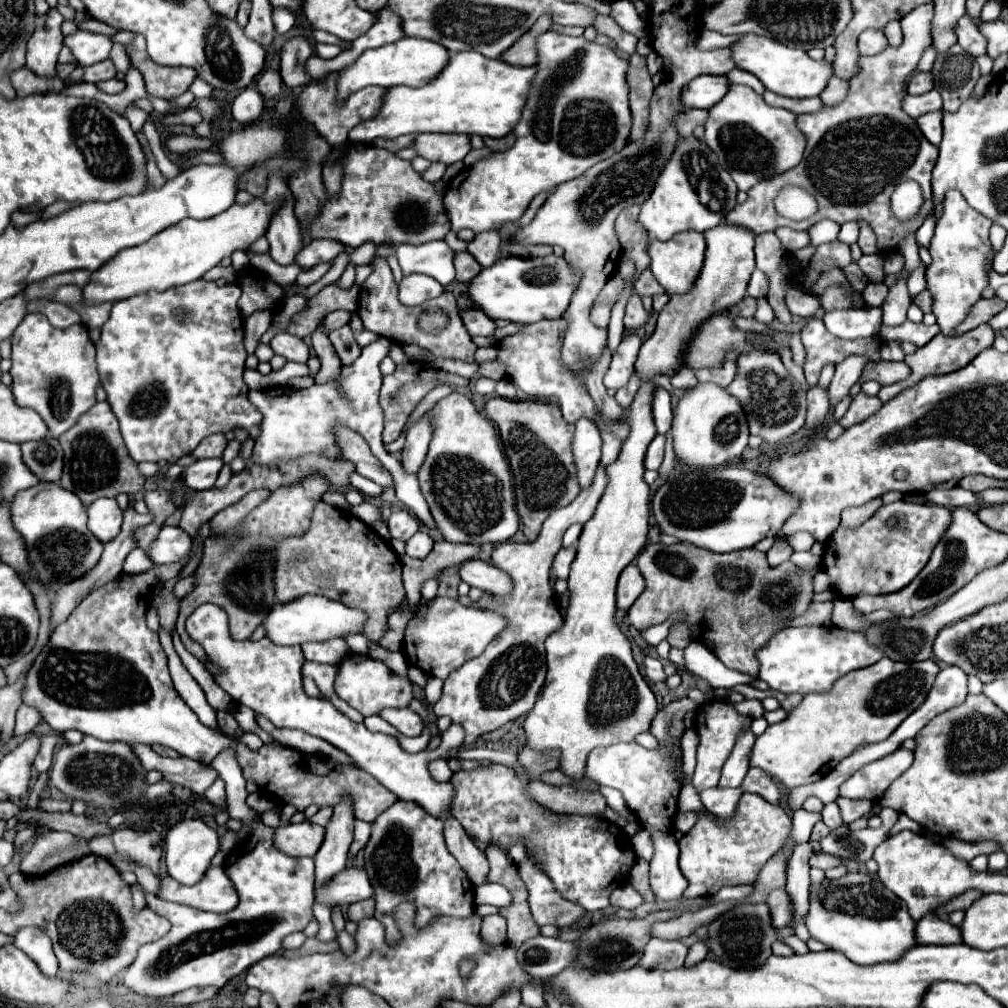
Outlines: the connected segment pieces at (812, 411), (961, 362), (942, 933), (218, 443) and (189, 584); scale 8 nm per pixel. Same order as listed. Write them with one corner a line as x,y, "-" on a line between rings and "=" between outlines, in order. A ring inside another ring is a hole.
815,385
807,391
807,403
809,403
809,413
807,413
807,427
817,427
823,423
825,415
829,413
829,393
827,389
=
979,325
977,329
973,331
967,331
963,335
957,335
957,337
945,337
945,335
935,335
927,345
919,347
915,353
911,355
905,355
905,363
911,367
911,375
899,383
893,383
893,385
887,385
887,387
881,387
881,391
877,393
877,397
885,403
889,401
891,397
895,397
897,393
901,393
903,389
915,385
917,381
921,381
923,377
927,375
945,375
945,373
951,373
951,371
957,371
961,367
965,367
971,359
975,359
975,355
987,347
991,347
995,339
995,333
993,329
989,329
989,325
=
929,913
921,921
917,921
915,941
917,943
949,945
949,943
959,943
961,933
959,933
959,927
953,927
947,919
941,919
941,917
=
215,433
215,435
205,437
205,439
197,445
197,449
193,451
193,455
195,455
197,459
203,459
203,457
221,457
225,445
227,445
225,435
223,435
223,433
=
195,577
181,579
181,581
177,581
177,583
175,583
175,587
173,587
173,593
175,593
179,599
183,599
185,595
189,595
189,593
195,589
195,585
197,585

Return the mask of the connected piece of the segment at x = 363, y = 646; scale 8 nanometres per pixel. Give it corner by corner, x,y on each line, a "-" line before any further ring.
349,633
349,635
345,635
345,641
347,641
347,645
349,645
349,649
351,649
351,651
367,653
369,641
367,641
361,633

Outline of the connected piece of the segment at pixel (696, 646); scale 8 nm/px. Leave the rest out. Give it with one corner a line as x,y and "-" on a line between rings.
693,641
685,647
685,665
691,673
703,677
711,687
719,689
731,689
733,685
739,683
747,683
751,685
753,681
757,681
757,677
753,675
745,675
741,671
733,671
729,667
725,667
705,645

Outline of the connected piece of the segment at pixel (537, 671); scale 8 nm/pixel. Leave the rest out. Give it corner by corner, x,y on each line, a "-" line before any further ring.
599,465
593,483
585,491
581,491
573,503
553,511
533,543
507,541
495,545
491,553
491,563
513,579
513,591
509,595
485,593
477,601
477,605
481,609
503,615
507,619
505,631
501,631
501,635
497,635
479,657
465,661
463,667
449,673
443,683
443,693
433,705
437,717
449,715
453,723
463,725
467,743
475,741
483,733
499,729
501,725
521,717
523,713
529,713
535,705
547,671
543,641
563,623
557,597
549,583
549,567
555,553
561,549
561,539
567,527
573,523
587,523
591,519
601,493
607,487
607,479
609,475
605,467

